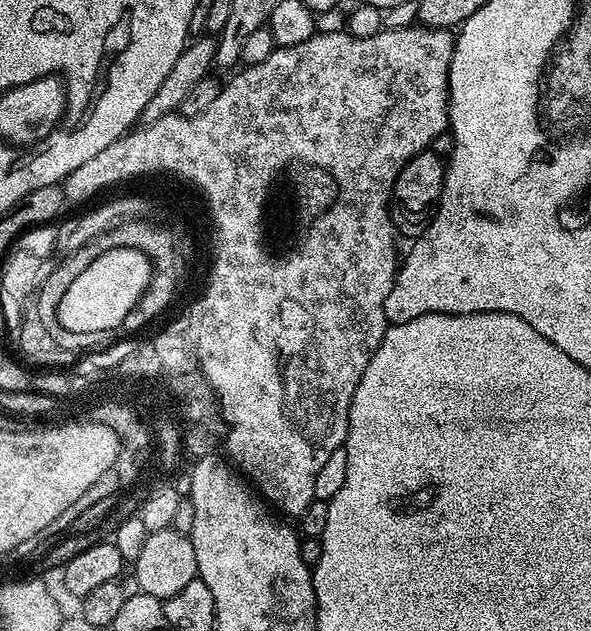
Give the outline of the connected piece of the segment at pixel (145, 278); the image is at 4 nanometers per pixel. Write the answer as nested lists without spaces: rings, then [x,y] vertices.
[[[114,248],[96,257],[88,269],[79,270],[74,275],[68,293],[60,297],[57,326],[72,333],[114,333],[123,326],[125,317],[137,304],[150,284],[151,261],[145,252],[136,248]]]

